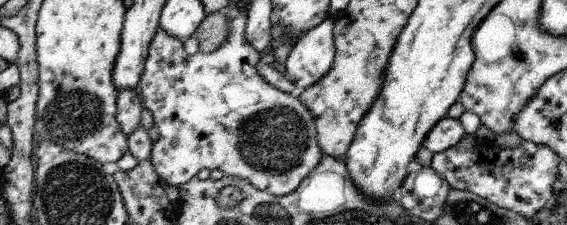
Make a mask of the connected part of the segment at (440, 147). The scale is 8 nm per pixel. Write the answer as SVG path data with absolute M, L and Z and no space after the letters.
M446 116L430 130L423 146L436 155L455 147L465 136L466 133L459 120Z

